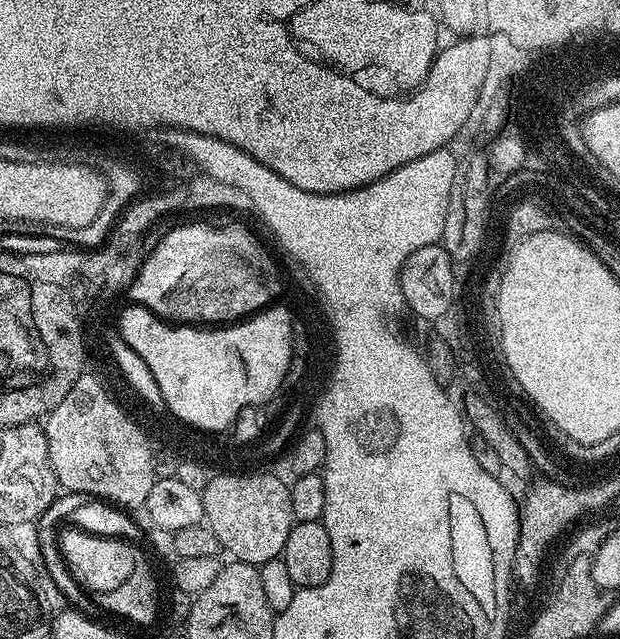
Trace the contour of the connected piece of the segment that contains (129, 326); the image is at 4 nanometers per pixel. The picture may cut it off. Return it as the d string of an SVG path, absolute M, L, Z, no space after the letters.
M130 303L127 306L127 309L119 317L117 314L116 317L116 326L120 331L120 335L123 337L124 343L136 351L136 354L140 355L140 358L143 359L145 366L152 370L152 378L156 379L156 383L162 385L161 393L166 397L170 397L170 405L176 406L178 413L184 414L186 421L212 423L213 425L216 423L225 423L234 417L234 413L238 415L241 411L240 408L247 406L251 399L266 397L266 392L269 390L281 390L282 381L285 379L286 372L289 369L290 360L293 359L292 314L290 315L289 311L282 306L282 303L275 303L269 306L269 309L265 313L257 314L253 319L242 319L237 323L227 324L225 327L195 327L181 323L171 323L163 321L161 317L157 317L156 314L149 312L142 304Z

